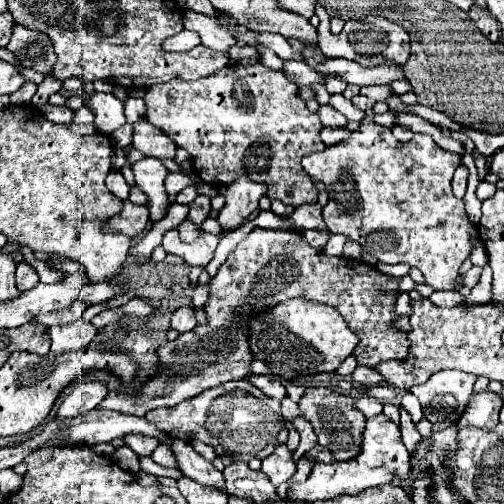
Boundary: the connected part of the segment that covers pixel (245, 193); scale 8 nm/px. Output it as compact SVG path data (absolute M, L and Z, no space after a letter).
M238 178L238 182L222 186L220 194L226 198L226 206L220 210L216 220L222 226L222 232L228 232L242 226L258 208L258 200L266 194L266 186L252 182L250 178Z

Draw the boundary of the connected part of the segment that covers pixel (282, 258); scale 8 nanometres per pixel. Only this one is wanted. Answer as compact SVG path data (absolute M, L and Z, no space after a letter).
M256 226L218 268L216 276L210 278L208 300L204 306L208 322L198 324L194 330L180 334L176 340L156 350L158 370L142 384L138 394L112 390L98 408L144 416L148 410L176 406L206 388L248 376L254 360L248 344L250 322L258 314L270 310L270 306L292 298L318 300L334 306L350 330L360 338L354 350L358 364L376 366L382 360L402 360L408 354L408 338L404 332L390 328L390 322L398 318L392 308L396 296L396 278L378 272L374 266L358 260L326 256L322 250L312 248L298 232L266 230Z

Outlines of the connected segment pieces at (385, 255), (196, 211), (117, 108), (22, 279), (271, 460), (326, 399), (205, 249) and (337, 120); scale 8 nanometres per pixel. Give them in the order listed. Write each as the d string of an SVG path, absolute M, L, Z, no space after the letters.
M362 126L352 132L350 140L302 158L306 174L326 184L328 204L324 206L322 216L328 230L360 242L378 262L404 262L416 266L422 272L424 282L434 290L454 290L454 278L458 276L462 262L470 256L470 232L474 230L474 224L466 216L464 202L458 200L450 188L458 166L460 156L442 150L430 134L414 134L410 142L398 142L388 128L372 126Z
M196 196L192 202L190 202L190 214L188 218L194 222L194 224L202 224L202 220L208 216L210 212L210 198L206 196Z
M94 92L88 98L88 106L96 114L96 128L102 130L104 134L110 134L110 132L118 130L122 124L126 124L124 106L112 94Z
M20 262L18 268L16 268L16 284L18 284L18 290L32 290L36 284L38 284L38 274L36 270L26 264L26 262Z
M278 446L268 458L262 460L262 472L270 478L274 486L288 482L296 472L296 466L292 462L292 452L286 446Z
M308 386L304 388L304 394L298 402L298 408L306 420L312 422L318 442L330 450L334 450L336 460L350 460L354 454L358 454L358 446L362 442L362 430L366 424L366 418L360 410L354 408L352 400L346 396L340 396L338 392L324 388L324 386Z
M200 236L190 244L180 244L176 254L182 256L184 262L194 268L206 268L214 256L218 242L220 242L218 236Z
M328 104L318 108L318 116L320 116L322 124L324 124L324 126L330 126L330 128L344 128L344 126L348 124L348 120L346 120L338 110L334 110L334 108L328 106Z

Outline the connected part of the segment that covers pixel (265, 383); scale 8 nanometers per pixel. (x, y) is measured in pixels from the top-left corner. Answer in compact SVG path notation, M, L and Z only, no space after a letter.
M250 374L248 380L250 380L250 384L258 386L266 396L272 396L272 398L276 398L276 400L282 400L284 394L286 394L286 390L284 390L284 386L280 384L280 380L274 380L274 378L266 376L266 374Z

